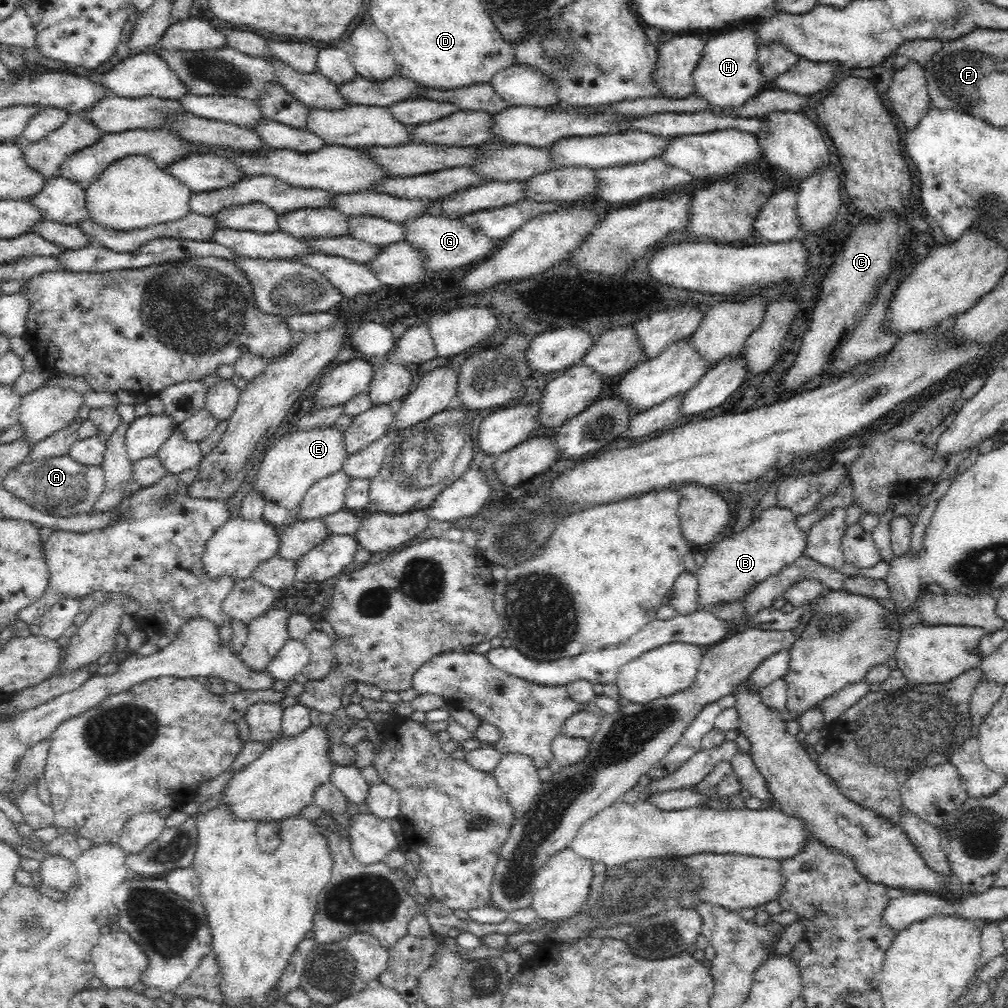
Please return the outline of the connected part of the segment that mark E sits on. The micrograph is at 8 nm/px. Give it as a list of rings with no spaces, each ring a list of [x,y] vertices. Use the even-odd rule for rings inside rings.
[[[333,425],[294,430],[270,444],[256,472],[253,490],[258,491],[265,502],[274,503],[286,510],[298,509],[306,491],[318,480],[338,472],[349,455],[343,432]]]

